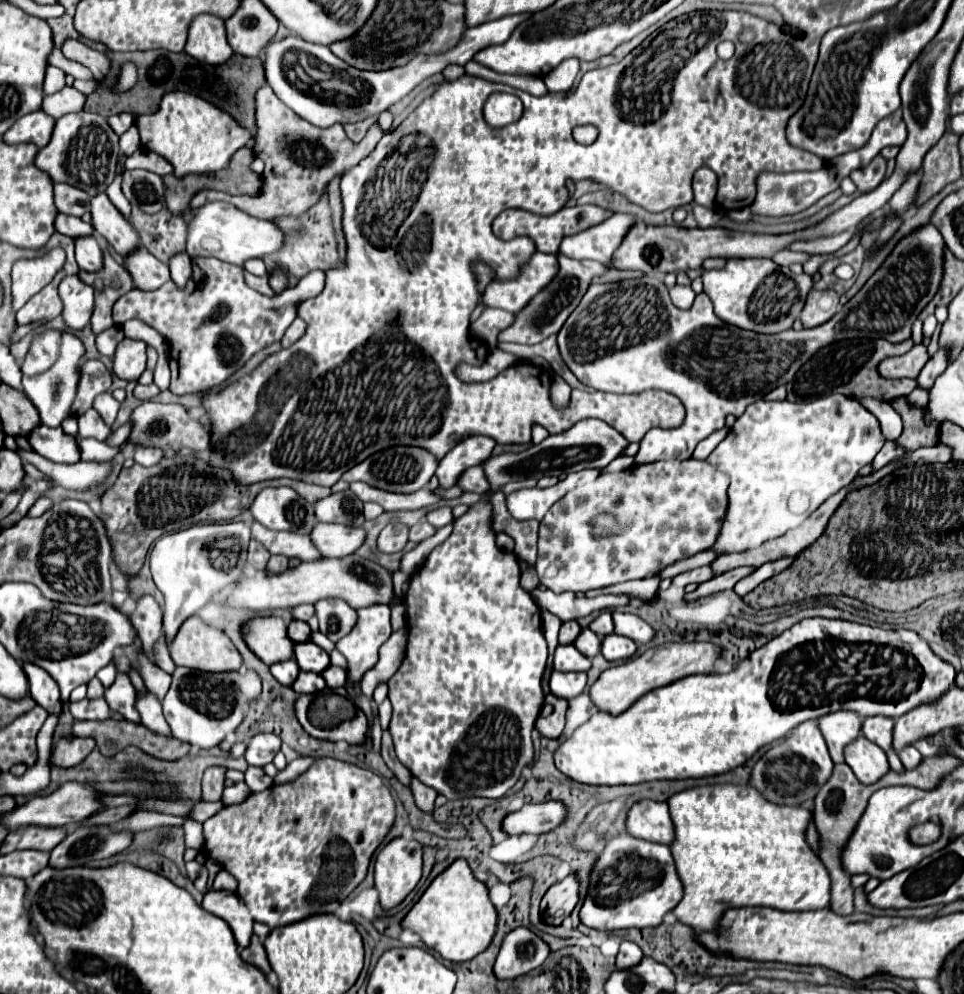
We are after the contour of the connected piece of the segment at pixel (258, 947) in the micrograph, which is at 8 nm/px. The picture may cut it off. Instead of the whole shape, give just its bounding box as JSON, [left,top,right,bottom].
[240,935,272,975]

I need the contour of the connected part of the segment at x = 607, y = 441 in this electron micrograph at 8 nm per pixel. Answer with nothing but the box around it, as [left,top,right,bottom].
[482,419,630,493]

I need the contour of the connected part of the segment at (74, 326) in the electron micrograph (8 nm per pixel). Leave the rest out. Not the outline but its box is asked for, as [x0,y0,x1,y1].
[58,275,94,331]

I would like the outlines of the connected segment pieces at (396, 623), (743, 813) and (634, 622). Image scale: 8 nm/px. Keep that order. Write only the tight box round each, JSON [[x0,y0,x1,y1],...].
[[391,599,406,631],[666,783,830,931],[612,611,654,643]]

